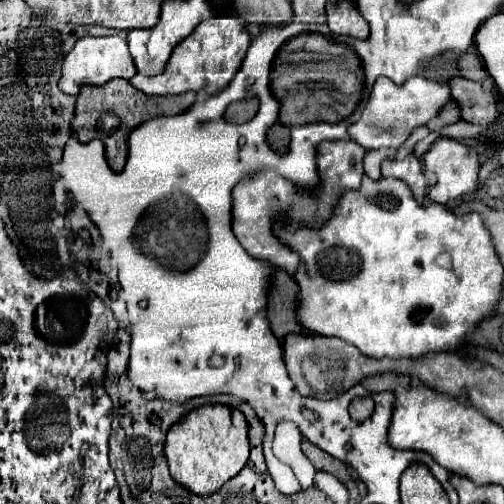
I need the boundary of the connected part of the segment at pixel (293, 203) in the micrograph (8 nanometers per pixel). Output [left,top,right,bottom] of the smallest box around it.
[232,140,364,276]

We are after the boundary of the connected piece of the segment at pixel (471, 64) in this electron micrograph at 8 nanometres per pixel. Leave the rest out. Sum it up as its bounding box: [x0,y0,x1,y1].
[458,52,488,82]

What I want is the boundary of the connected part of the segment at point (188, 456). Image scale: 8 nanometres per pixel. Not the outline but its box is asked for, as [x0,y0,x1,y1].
[164,406,248,494]

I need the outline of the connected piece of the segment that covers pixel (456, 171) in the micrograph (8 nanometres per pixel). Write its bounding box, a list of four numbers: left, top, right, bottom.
[424,138,480,204]

